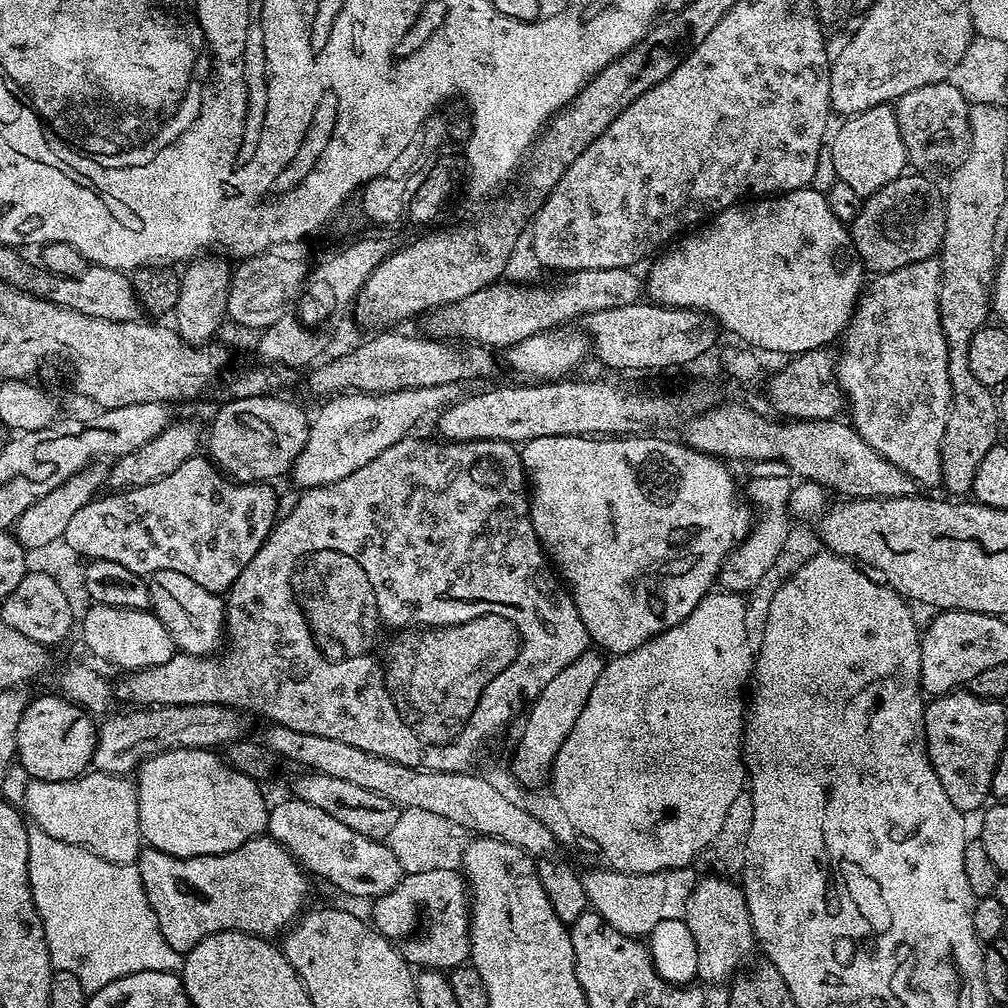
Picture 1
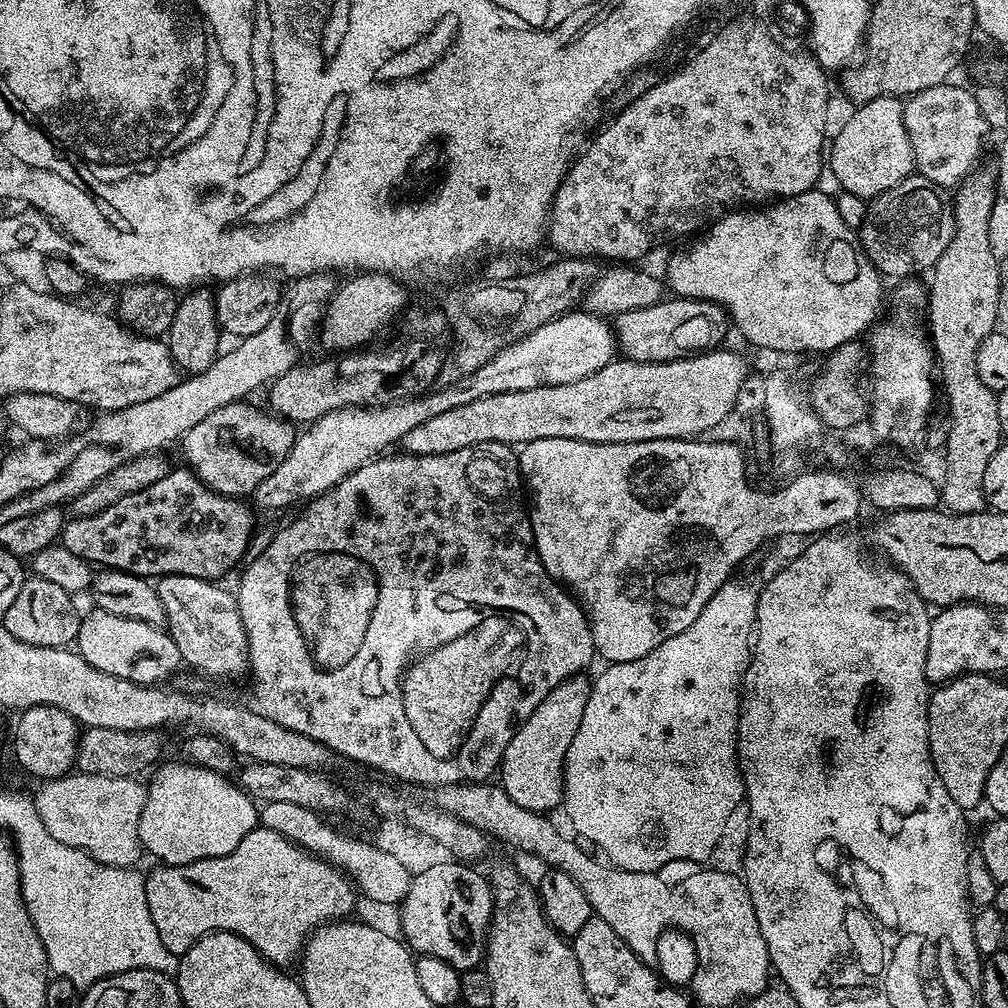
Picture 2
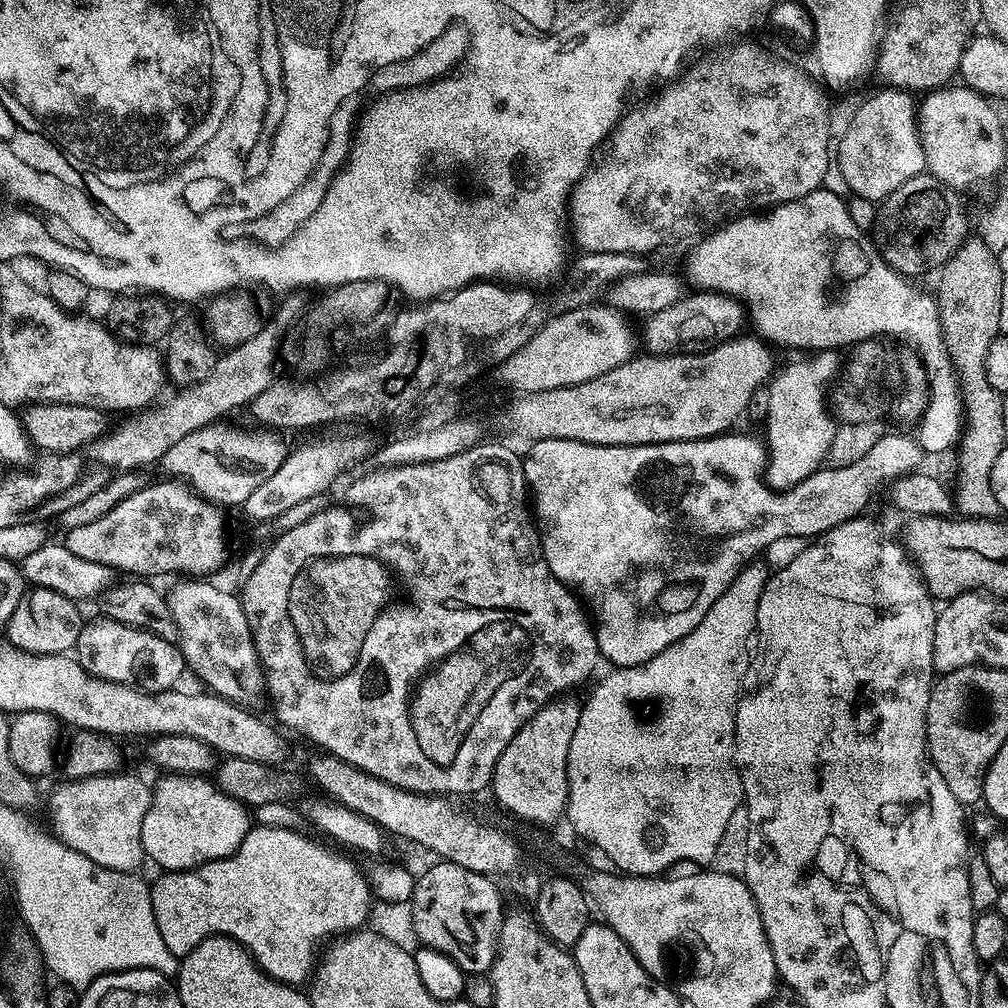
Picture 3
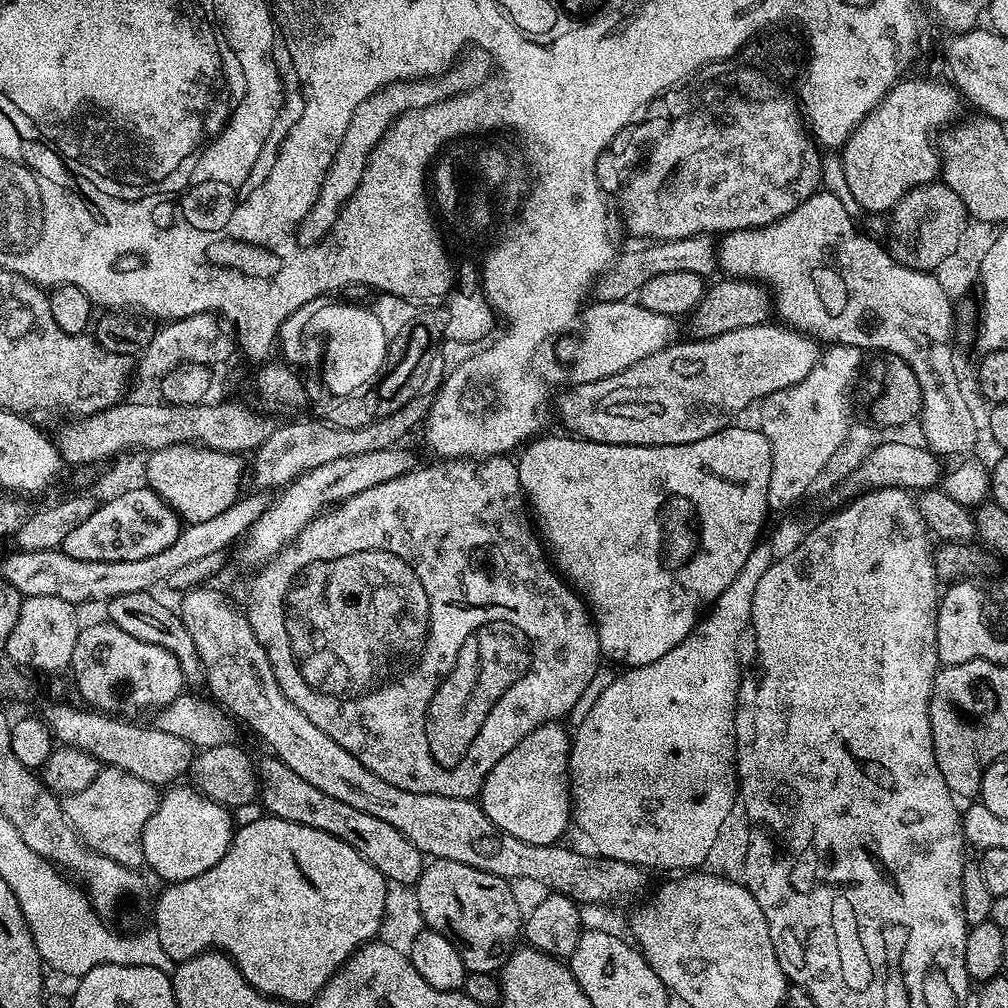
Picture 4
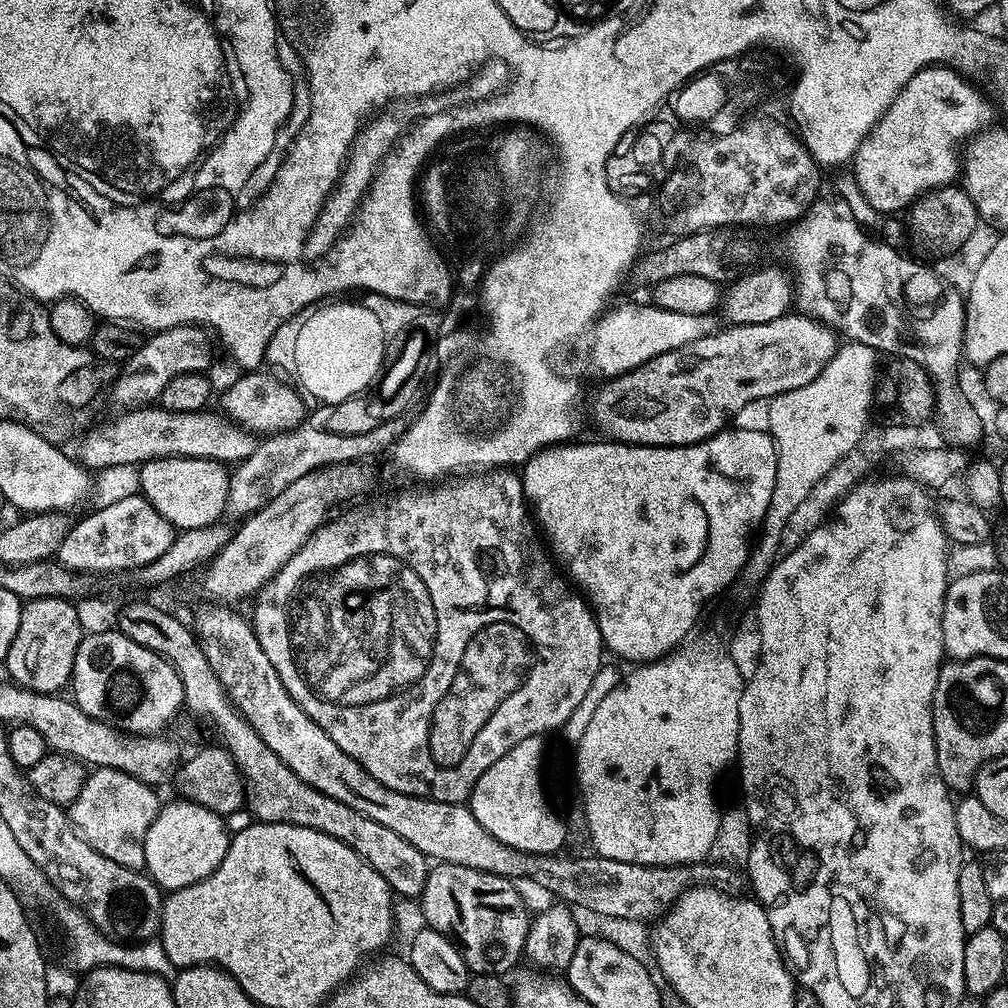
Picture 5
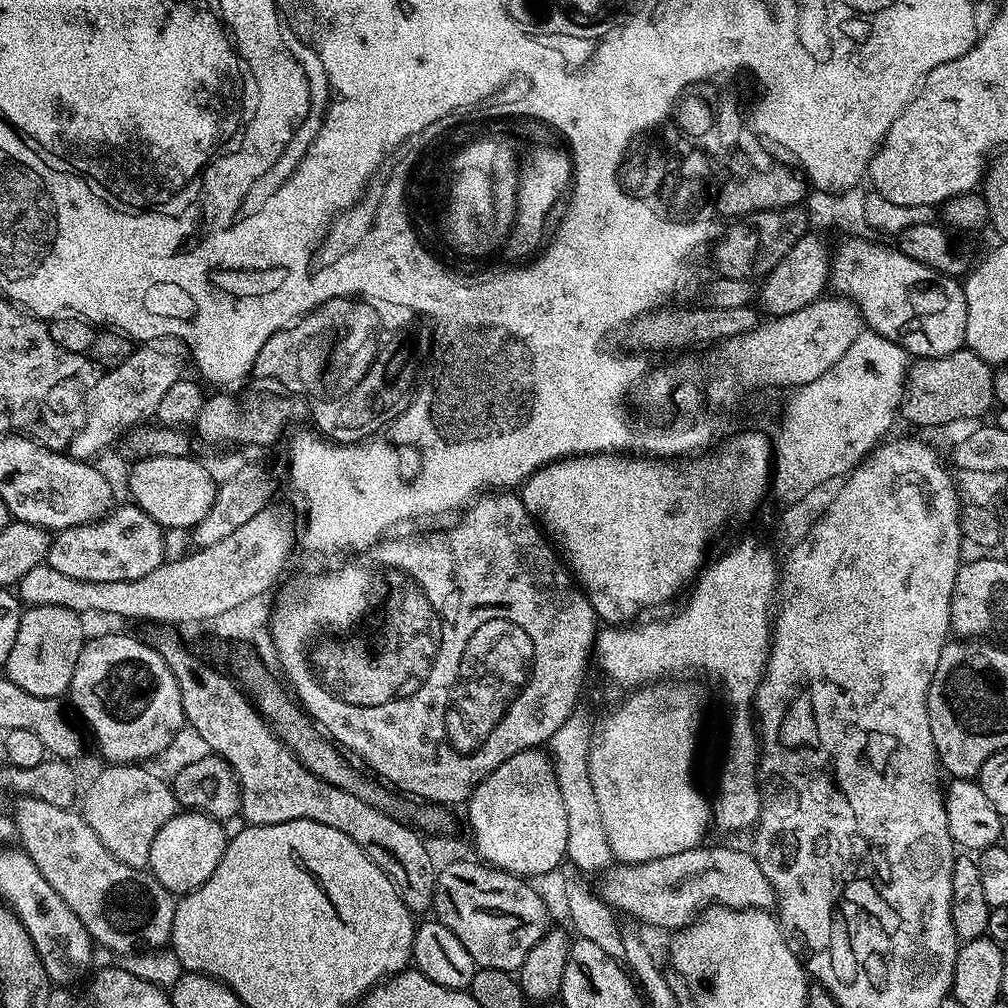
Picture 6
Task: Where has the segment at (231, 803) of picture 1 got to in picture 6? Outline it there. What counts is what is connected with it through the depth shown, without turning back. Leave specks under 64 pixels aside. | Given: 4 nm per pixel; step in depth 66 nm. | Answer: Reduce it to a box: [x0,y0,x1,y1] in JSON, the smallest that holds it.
[148,810,229,894]

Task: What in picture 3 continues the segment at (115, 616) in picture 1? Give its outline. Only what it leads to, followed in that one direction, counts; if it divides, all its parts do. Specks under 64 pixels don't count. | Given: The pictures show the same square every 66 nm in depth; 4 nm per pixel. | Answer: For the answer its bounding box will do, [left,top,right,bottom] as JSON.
[74,618,185,692]

